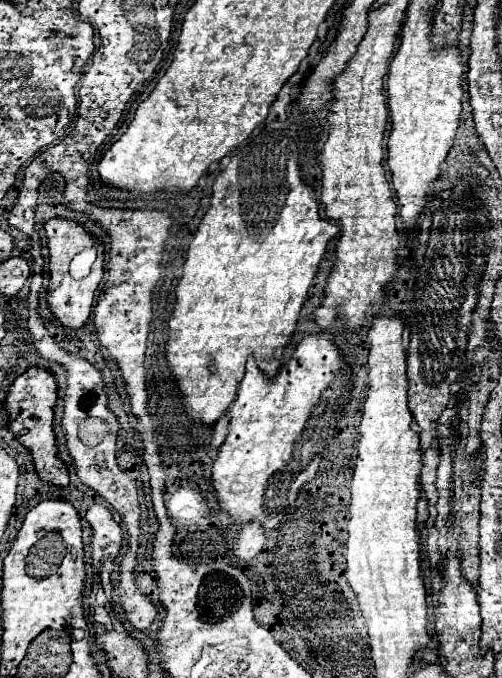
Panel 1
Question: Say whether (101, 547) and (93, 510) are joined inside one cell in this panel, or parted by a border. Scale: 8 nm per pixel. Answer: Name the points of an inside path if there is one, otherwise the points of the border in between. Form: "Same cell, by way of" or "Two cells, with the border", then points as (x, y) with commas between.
Same cell, by way of (100, 541)

